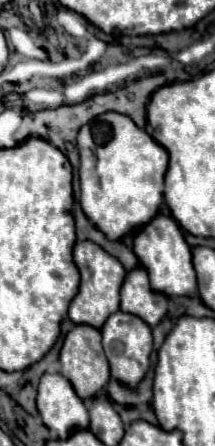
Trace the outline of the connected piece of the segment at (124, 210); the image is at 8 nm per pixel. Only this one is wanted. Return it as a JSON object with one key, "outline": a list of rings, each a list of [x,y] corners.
{"outline":[[[105,113],[101,121],[113,127],[113,137],[105,145],[95,145],[91,125],[83,125],[77,135],[81,155],[81,207],[89,221],[105,233],[109,241],[119,241],[125,235],[141,229],[163,205],[163,177],[167,171],[167,151],[139,129],[127,115]]]}

